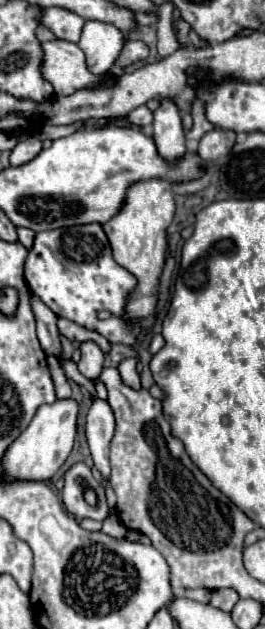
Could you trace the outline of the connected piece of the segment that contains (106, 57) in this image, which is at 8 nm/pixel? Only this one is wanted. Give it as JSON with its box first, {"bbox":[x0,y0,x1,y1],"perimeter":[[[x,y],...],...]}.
{"bbox":[79,20,125,74],"perimeter":[[[89,20],[83,26],[79,48],[85,52],[85,64],[93,74],[105,74],[113,68],[115,58],[119,56],[119,42],[125,34],[113,24]]]}

